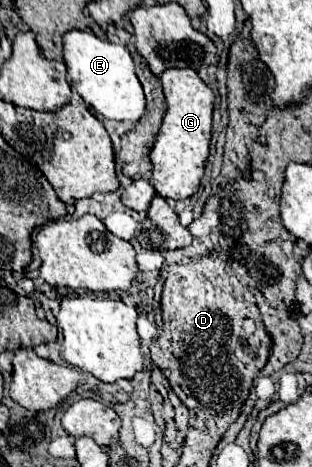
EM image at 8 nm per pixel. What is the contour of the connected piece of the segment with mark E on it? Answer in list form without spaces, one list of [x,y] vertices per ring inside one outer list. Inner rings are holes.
[[[69,30],[63,36],[63,46],[67,82],[97,114],[119,122],[137,122],[145,114],[145,96],[141,82],[135,74],[135,62],[123,44],[99,40],[93,32]]]

